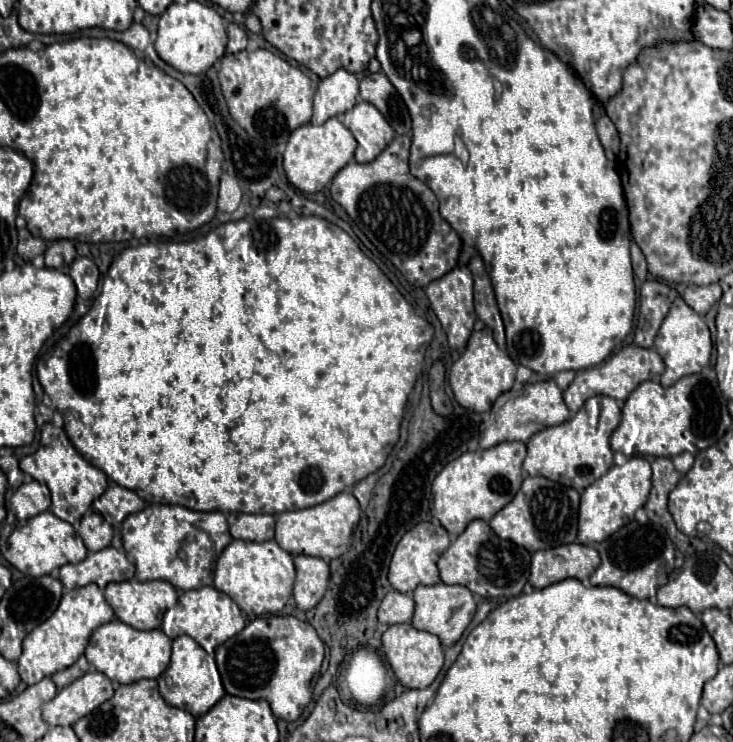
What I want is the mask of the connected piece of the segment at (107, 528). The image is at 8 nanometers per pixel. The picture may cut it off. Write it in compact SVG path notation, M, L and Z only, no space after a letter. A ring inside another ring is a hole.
M88 512L82 516L78 534L90 552L98 552L112 542L112 526L98 512Z

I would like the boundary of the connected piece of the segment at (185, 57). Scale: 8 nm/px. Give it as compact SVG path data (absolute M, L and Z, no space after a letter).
M186 2L186 4L170 4L170 8L160 16L158 22L158 38L154 48L158 56L170 64L178 72L186 74L202 74L212 64L224 56L226 52L226 26L220 14L212 6L204 6L200 2Z

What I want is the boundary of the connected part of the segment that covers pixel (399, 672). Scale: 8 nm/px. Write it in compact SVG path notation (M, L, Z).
M394 624L382 634L382 650L386 654L386 660L390 668L394 670L398 682L406 688L426 688L434 682L438 676L442 664L444 664L444 650L440 640L430 634L416 630L412 624Z

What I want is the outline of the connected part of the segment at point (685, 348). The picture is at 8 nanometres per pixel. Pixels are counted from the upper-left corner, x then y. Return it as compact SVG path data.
M680 296L672 302L672 308L668 312L668 316L664 318L656 340L654 340L654 350L662 356L666 370L660 378L662 386L670 386L676 380L680 380L682 376L690 376L690 374L700 374L702 368L706 368L710 364L710 354L712 354L712 338L710 338L710 330L704 322L704 316L696 314Z

